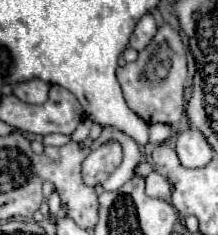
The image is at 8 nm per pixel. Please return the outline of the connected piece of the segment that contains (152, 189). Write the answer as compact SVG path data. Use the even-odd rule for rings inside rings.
M152 171L146 177L146 193L150 197L158 197L158 199L166 199L170 195L170 183L156 171Z

